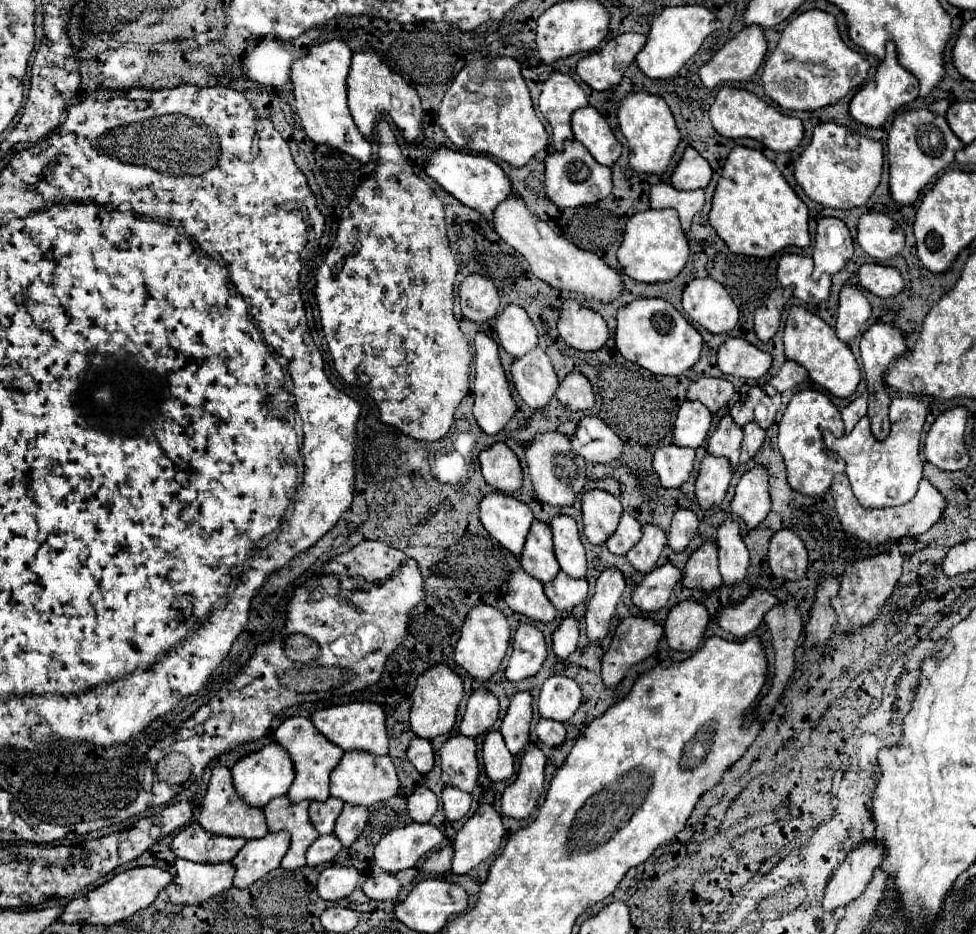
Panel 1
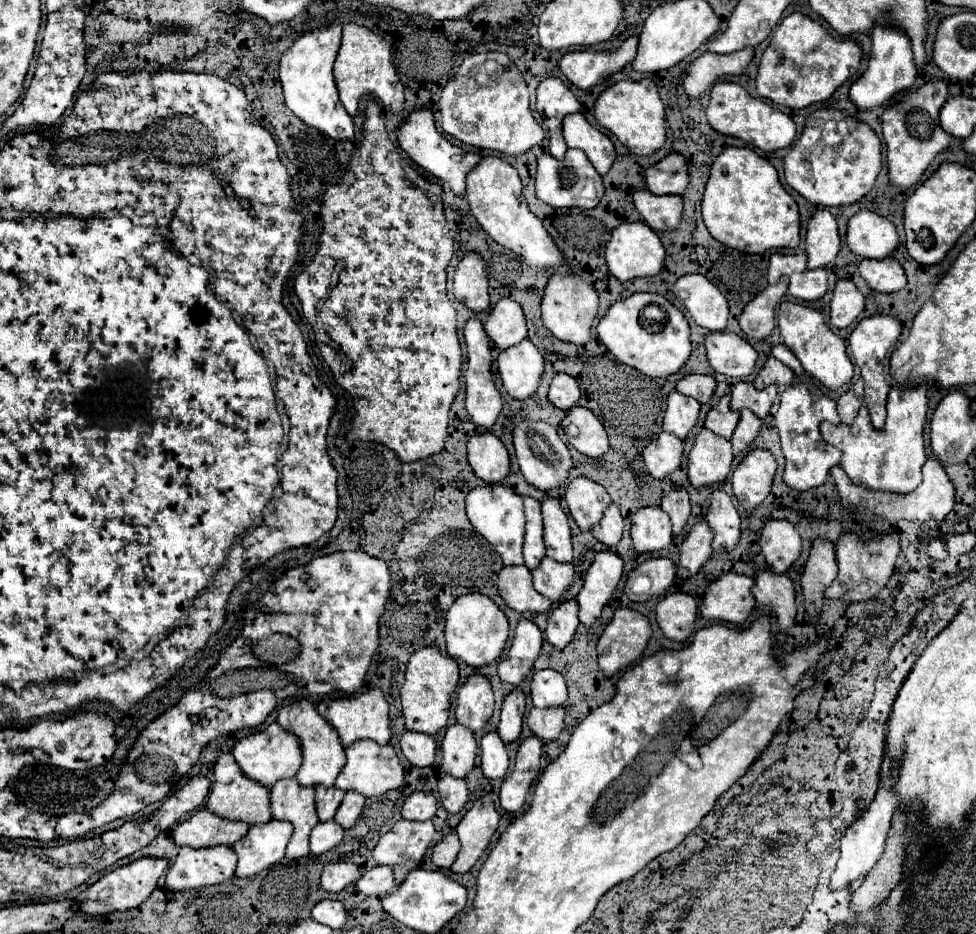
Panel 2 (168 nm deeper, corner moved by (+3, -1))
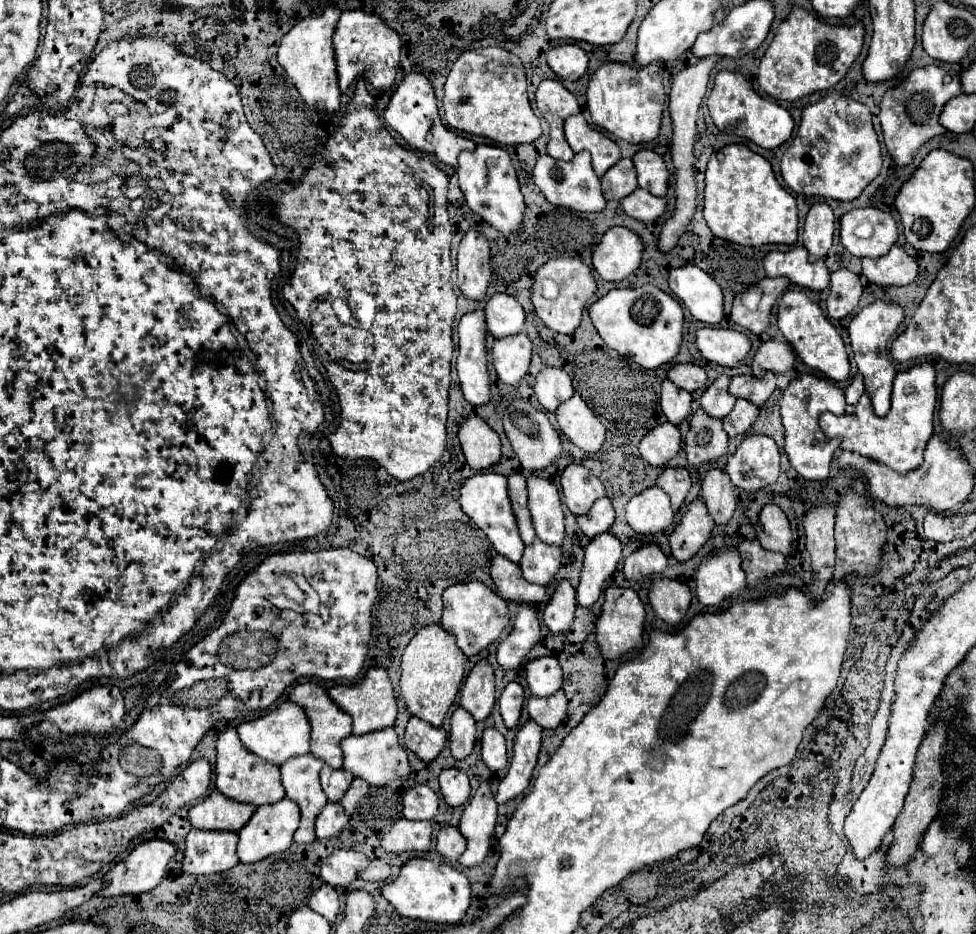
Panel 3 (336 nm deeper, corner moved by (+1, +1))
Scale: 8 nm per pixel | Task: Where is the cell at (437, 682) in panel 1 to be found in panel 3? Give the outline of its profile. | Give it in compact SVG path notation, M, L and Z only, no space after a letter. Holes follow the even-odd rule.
M440 624L420 628L402 654L400 688L408 712L422 718L424 722L430 722L432 726L442 726L442 720L446 718L446 712L452 706L464 680L464 664L466 656L462 650L458 650L452 632L444 630Z

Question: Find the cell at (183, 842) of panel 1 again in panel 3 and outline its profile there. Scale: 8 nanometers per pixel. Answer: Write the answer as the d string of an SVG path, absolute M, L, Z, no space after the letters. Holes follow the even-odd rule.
M212 790L204 800L200 800L188 814L194 828L200 830L230 830L240 832L240 828L250 820L256 806L246 802L234 802Z

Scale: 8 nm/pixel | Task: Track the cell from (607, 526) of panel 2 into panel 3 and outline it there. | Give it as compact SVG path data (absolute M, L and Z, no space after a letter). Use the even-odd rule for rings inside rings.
M600 498L598 502L594 502L594 506L590 508L588 514L576 516L576 524L582 530L582 534L588 538L594 538L596 534L610 530L614 524L612 502L608 498Z

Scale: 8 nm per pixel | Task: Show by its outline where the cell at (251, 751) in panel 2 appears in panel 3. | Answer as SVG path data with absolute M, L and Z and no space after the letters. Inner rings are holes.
M290 700L278 704L274 710L266 712L264 716L260 716L256 720L242 722L238 726L238 734L250 752L254 752L260 758L274 762L274 764L282 764L294 756L302 756L302 754L310 752L310 724L308 724L306 712L302 706L298 706Z

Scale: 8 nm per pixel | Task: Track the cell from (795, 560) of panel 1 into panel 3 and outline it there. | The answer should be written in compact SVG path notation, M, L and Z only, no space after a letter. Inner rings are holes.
M766 504L760 512L760 522L756 526L758 542L772 552L780 552L784 556L790 554L792 530L786 514L776 504Z

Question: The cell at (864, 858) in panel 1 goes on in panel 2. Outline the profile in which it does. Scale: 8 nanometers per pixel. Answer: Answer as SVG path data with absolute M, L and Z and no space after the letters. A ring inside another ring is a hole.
M892 770L890 776L882 782L882 786L878 788L870 808L858 820L854 820L854 824L844 832L842 844L840 844L842 854L840 854L840 860L836 864L834 874L830 876L830 890L840 890L840 888L846 888L846 886L852 886L858 878L868 876L868 872L878 862L878 858L884 850L884 840L886 840L888 830L890 830L890 820L894 816L894 808L898 806L898 798L890 788L892 782L894 782L894 774L896 774L896 770Z

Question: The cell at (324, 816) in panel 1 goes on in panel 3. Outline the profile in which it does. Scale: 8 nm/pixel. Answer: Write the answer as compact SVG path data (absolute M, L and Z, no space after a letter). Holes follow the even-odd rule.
M324 766L322 772L320 772L320 780L322 780L322 788L328 796L328 800L332 802L338 802L346 790L350 788L350 782L352 782L352 774L344 768L340 770L330 770L330 766Z

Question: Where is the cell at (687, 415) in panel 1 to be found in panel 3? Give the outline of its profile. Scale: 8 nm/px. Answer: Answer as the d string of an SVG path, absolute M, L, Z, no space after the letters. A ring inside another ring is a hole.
M664 380L664 382L662 382L660 406L662 406L662 412L666 414L666 418L668 418L672 424L680 424L684 418L688 418L688 414L690 414L690 404L692 404L690 392L678 388L678 386L672 384L670 380Z

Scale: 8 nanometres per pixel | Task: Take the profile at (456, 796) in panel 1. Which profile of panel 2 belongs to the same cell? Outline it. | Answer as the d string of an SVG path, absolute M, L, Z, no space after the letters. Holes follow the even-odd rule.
M442 776L438 782L442 806L448 814L458 814L468 802L466 780L456 780L454 776Z

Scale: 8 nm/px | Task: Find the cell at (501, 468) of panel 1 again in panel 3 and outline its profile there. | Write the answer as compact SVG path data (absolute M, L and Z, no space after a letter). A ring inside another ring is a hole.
M466 418L458 428L458 440L466 462L474 470L486 470L502 456L498 434L480 418Z

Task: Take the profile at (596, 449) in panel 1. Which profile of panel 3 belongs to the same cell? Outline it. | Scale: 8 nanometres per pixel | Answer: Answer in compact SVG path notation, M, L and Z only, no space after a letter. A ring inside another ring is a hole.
M578 394L560 404L554 414L560 430L572 444L584 452L598 452L602 448L606 430Z

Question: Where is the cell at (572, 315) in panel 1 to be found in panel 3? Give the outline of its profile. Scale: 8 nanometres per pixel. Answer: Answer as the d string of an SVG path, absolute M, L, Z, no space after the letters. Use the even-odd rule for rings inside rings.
M558 256L548 260L544 266L536 270L532 284L532 304L540 320L554 332L572 334L580 326L582 310L592 300L596 292L596 280L592 278L590 268L578 258Z

